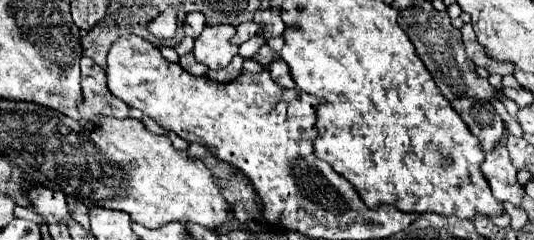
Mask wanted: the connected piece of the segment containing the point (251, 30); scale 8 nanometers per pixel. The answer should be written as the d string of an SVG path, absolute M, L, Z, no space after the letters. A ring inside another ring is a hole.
M249 21L249 23L243 23L243 25L239 25L237 27L237 33L235 33L235 37L231 39L231 43L233 45L241 45L241 43L245 43L245 41L249 41L253 35L257 35L259 33L259 25L255 25L255 21Z

